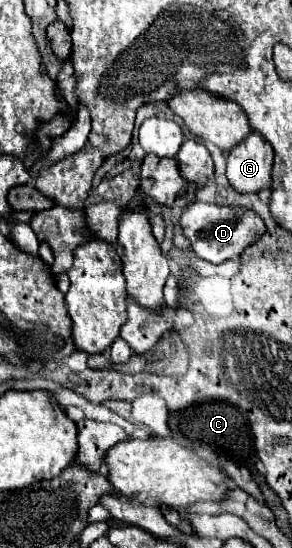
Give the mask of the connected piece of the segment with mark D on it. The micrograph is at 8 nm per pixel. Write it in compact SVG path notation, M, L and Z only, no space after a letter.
M195 201L191 207L187 207L179 217L179 223L193 245L193 253L211 263L223 263L227 259L239 257L251 243L255 243L267 231L263 219L253 209L201 201Z

